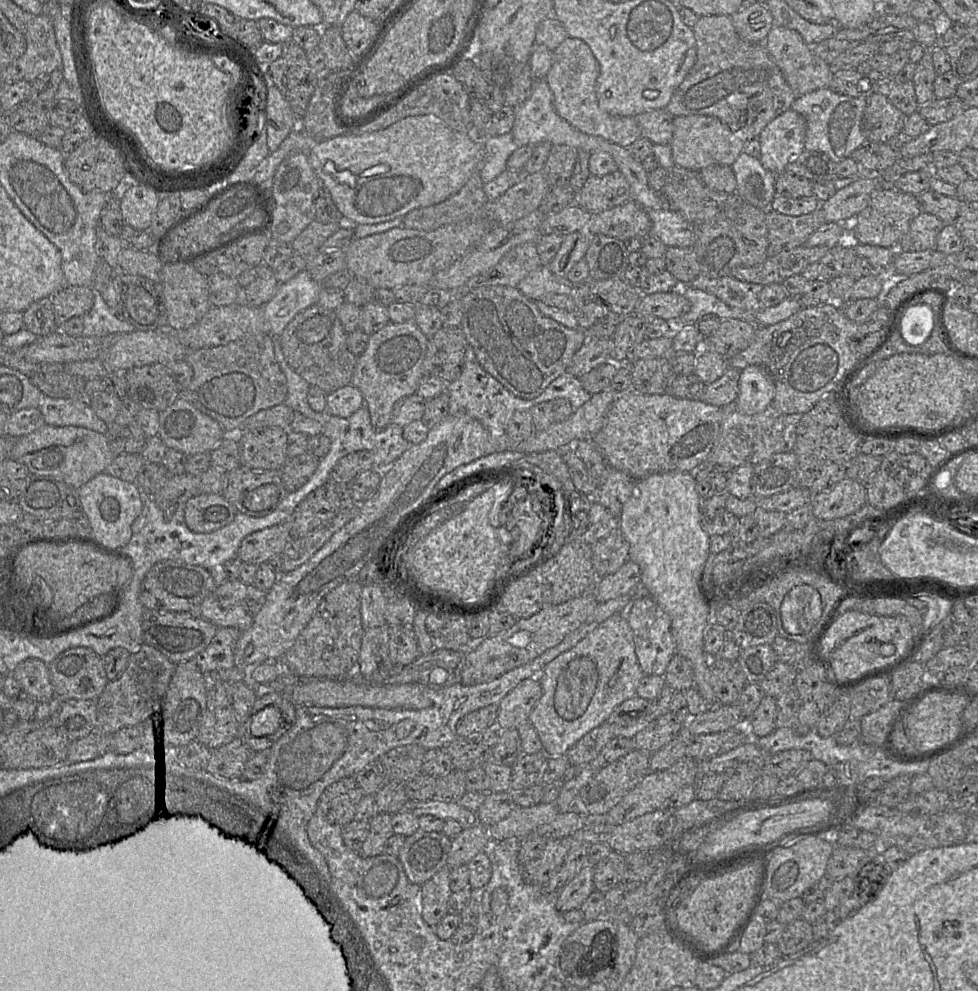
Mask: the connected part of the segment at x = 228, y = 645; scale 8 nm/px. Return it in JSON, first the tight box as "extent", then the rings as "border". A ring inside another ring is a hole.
{"extent":[194,627,241,673],"border":[[[236,627],[217,628],[211,643],[194,658],[204,673],[235,666],[235,646],[241,631]]]}

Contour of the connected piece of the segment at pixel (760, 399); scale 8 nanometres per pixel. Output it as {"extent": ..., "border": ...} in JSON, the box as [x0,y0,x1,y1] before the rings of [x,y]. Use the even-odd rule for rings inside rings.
{"extent":[736,365,775,414],"border":[[[759,365],[740,370],[739,393],[736,404],[744,414],[756,414],[772,403],[775,386],[768,371]]]}

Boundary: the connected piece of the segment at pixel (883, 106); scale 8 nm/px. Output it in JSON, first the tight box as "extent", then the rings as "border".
{"extent":[862,92,907,143],"border":[[[874,92],[866,101],[862,131],[867,141],[887,143],[904,131],[907,116],[896,108],[887,96]]]}

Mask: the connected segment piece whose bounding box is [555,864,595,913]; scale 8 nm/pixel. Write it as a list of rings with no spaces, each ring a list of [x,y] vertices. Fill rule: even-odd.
[[[585,865],[580,872],[565,886],[555,901],[556,909],[565,913],[580,909],[583,902],[595,890],[593,883],[594,866]]]

